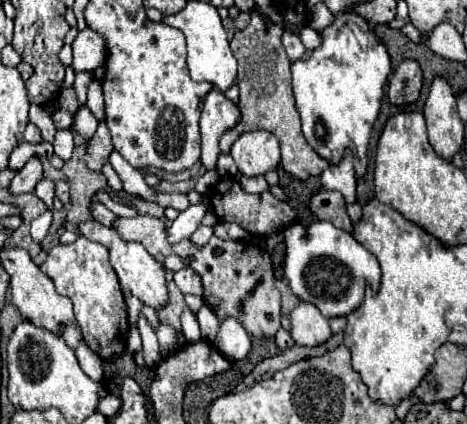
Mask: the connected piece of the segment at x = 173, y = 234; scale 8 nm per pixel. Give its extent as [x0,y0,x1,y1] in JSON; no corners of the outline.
[167,197,209,245]

